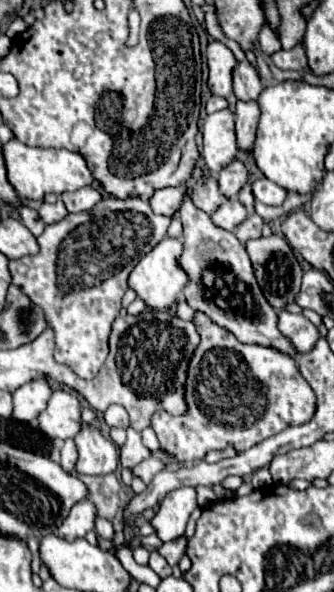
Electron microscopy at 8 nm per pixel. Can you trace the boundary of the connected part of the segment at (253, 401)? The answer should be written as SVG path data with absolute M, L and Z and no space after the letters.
M196 312L192 322L200 334L200 344L186 368L186 414L174 418L160 410L150 420L162 450L172 452L180 462L204 460L206 452L224 450L228 444L242 452L286 426L312 418L316 396L298 372L294 358L272 346L242 344L202 312Z

